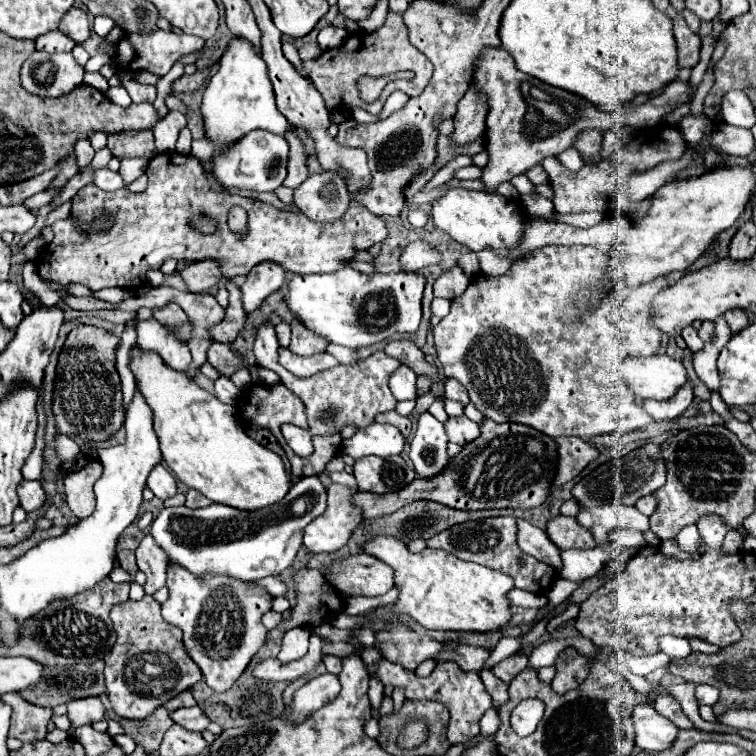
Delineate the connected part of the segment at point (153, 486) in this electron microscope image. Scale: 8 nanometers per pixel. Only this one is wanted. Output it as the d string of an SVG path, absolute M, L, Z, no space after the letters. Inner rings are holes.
M156 464L148 476L148 488L154 492L156 498L166 500L176 494L176 480L162 464Z

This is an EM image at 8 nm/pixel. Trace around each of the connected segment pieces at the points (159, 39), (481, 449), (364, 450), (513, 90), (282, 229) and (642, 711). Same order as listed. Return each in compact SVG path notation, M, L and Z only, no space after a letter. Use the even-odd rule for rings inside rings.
M156 30L152 36L124 36L118 44L116 44L116 56L114 56L114 64L120 70L146 70L146 72L154 72L158 76L164 76L172 64L182 56L188 54L192 50L200 50L204 44L202 38L198 36L188 36L188 34L176 34L176 32L164 32L164 30Z
M484 418L480 430L482 434L476 440L466 444L462 452L450 458L448 468L444 468L440 476L432 476L432 480L416 478L412 484L392 494L372 494L360 490L352 494L352 504L362 510L364 518L376 518L396 512L414 500L434 500L460 510L536 508L546 502L552 492L552 478L556 476L558 468L558 464L554 464L558 462L556 442L524 424L496 424L488 418Z
M370 424L368 428L358 430L352 438L342 442L342 452L352 458L362 456L380 456L388 458L400 454L404 448L402 432L392 424Z
M488 46L480 52L474 64L470 86L476 88L476 92L480 92L480 96L484 96L484 102L488 104L484 142L490 160L482 174L488 192L494 192L502 182L512 180L518 174L526 174L546 156L558 156L560 152L572 148L576 136L586 128L596 128L600 132L606 132L618 124L652 128L662 116L670 114L692 96L692 88L686 82L674 80L662 90L662 94L644 104L628 102L616 112L604 112L578 94L564 92L542 82L536 88L536 84L532 84L532 78L524 76L524 72L514 66L510 54L504 48L494 46Z
M178 152L156 154L150 160L148 188L140 194L134 194L128 188L122 188L116 192L104 192L94 184L86 184L72 198L70 216L64 220L56 220L52 224L52 228L54 228L54 240L44 248L42 260L36 260L40 276L44 280L52 280L58 284L80 282L94 292L108 288L108 286L138 288L140 284L146 282L146 272L152 268L160 268L164 264L164 260L168 260L168 258L218 260L226 278L234 278L238 274L248 274L256 264L260 264L264 260L274 260L274 262L282 264L286 270L296 272L296 274L336 272L340 268L342 260L350 260L356 250L366 250L372 244L382 242L388 234L384 220L380 216L372 214L370 210L366 210L364 206L360 206L354 198L352 198L350 208L344 214L344 218L324 224L324 222L312 222L304 214L290 214L290 212L278 210L260 200L244 198L238 194L218 194L210 188L208 178L206 178L204 170L200 168L200 160L194 156L178 154ZM234 204L242 206L248 214L246 234L236 234L228 228L226 216L228 216L230 206L234 206ZM100 212L112 212L112 216L116 216L116 224L112 224L112 228L108 228L108 232L78 230L78 224L90 224L92 220L96 220L96 216L100 216ZM192 216L212 216L212 220L216 220L216 232L212 232L212 234L196 232L196 228L192 228Z
M638 704L632 710L632 724L636 730L636 748L640 750L664 750L678 732L678 728L670 720L664 720L652 704Z

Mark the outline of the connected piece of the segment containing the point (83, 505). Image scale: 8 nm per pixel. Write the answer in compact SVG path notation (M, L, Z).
M88 460L88 464L72 474L66 476L66 502L68 508L78 516L90 516L94 510L94 482L102 476L102 464L100 460Z

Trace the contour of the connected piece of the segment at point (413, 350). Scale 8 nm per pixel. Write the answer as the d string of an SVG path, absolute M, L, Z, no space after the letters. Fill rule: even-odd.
M394 340L394 342L388 342L384 352L392 358L398 358L402 360L402 364L406 364L408 368L412 368L418 376L420 374L426 374L432 378L432 382L438 378L436 376L436 366L430 366L426 360L424 360L424 354L422 350L412 342L412 340Z

